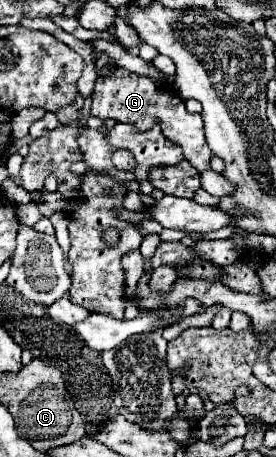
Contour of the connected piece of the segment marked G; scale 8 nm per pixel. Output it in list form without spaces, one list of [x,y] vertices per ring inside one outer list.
[[[115,65],[109,75],[97,77],[95,81],[91,115],[99,117],[101,121],[115,119],[121,123],[133,123],[137,131],[149,131],[155,123],[159,123],[163,135],[183,149],[185,161],[189,161],[199,173],[211,169],[209,159],[213,157],[213,153],[205,141],[203,119],[199,113],[189,113],[185,109],[185,101],[173,93],[173,87],[169,83],[159,83],[151,77],[131,73]]]

